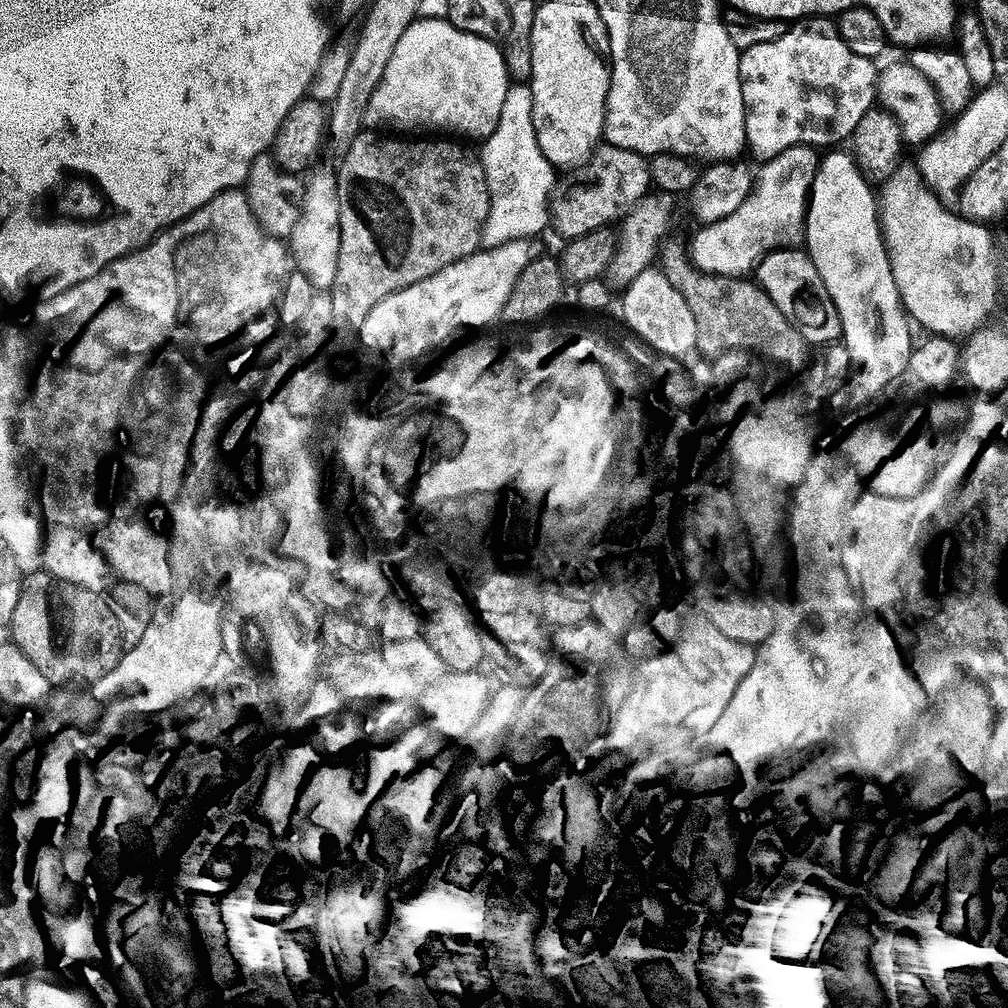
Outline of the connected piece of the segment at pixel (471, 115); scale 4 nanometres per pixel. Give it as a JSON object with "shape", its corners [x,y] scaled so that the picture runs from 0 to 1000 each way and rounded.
{"shape":[[[414,18],[403,30],[403,34],[399,35],[399,40],[391,50],[391,56],[383,66],[383,71],[378,81],[375,82],[375,87],[371,89],[370,96],[367,97],[366,104],[363,105],[360,126],[365,129],[384,129],[389,133],[447,133],[452,137],[465,135],[468,139],[479,141],[490,133],[490,129],[494,129],[494,121],[498,117],[498,105],[502,105],[502,93],[505,86],[504,63],[500,61],[500,53],[495,43],[482,38],[474,38],[470,34],[462,34],[445,24],[443,19]]]}

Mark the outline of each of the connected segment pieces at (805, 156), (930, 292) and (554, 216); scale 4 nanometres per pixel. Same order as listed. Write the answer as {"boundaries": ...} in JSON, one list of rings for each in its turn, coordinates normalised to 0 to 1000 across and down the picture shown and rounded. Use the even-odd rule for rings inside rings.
{"boundaries":[[[[785,147],[780,153],[772,153],[772,157],[761,160],[755,171],[748,175],[746,191],[736,200],[736,204],[724,216],[716,216],[716,220],[695,225],[694,231],[685,238],[685,253],[688,262],[694,270],[701,274],[728,274],[741,275],[749,271],[750,266],[766,250],[772,250],[776,246],[793,247],[800,238],[802,225],[802,200],[806,196],[806,186],[810,180],[810,174],[813,168],[815,155],[808,147]]],[[[894,165],[878,179],[871,194],[873,203],[873,227],[877,229],[877,243],[885,261],[887,280],[891,280],[897,308],[910,322],[922,325],[924,332],[945,339],[968,329],[984,316],[985,310],[993,301],[994,258],[988,251],[988,238],[984,226],[967,222],[944,210],[914,178],[912,166]]],[[[597,143],[591,148],[583,163],[582,183],[573,183],[558,196],[552,196],[546,208],[549,227],[552,226],[563,240],[581,235],[618,218],[646,191],[648,186],[644,158],[632,151]]]]}

